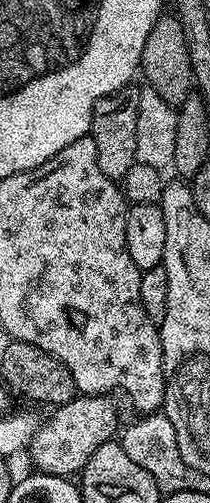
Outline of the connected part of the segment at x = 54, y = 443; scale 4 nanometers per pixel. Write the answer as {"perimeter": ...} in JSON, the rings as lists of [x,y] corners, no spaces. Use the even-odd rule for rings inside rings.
{"perimeter":[[[76,395],[73,400],[57,405],[50,417],[39,423],[28,449],[28,457],[39,473],[48,476],[73,477],[81,473],[82,467],[100,450],[100,446],[111,443],[119,431],[118,408],[109,395]]]}

